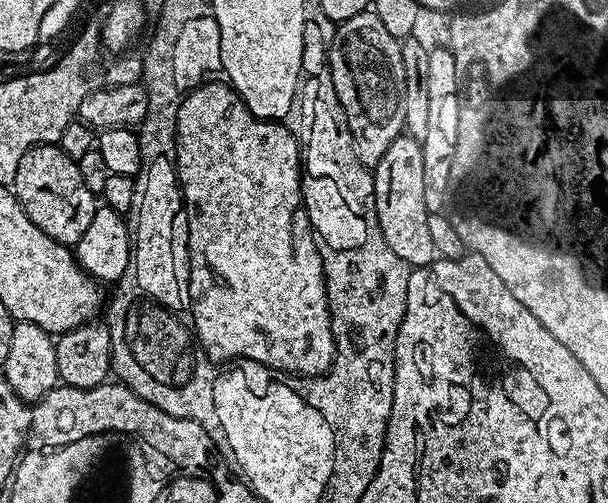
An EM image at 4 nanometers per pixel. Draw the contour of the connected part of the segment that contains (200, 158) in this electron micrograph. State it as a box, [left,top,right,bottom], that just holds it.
[155,80,340,389]

